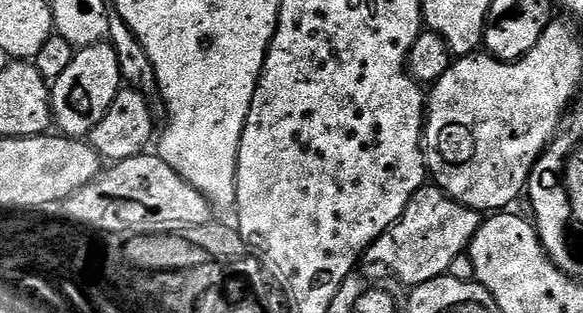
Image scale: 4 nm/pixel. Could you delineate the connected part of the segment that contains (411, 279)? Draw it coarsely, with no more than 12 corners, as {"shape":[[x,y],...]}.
{"shape":[[424,185],[366,262],[408,288],[448,274],[480,212]]}

